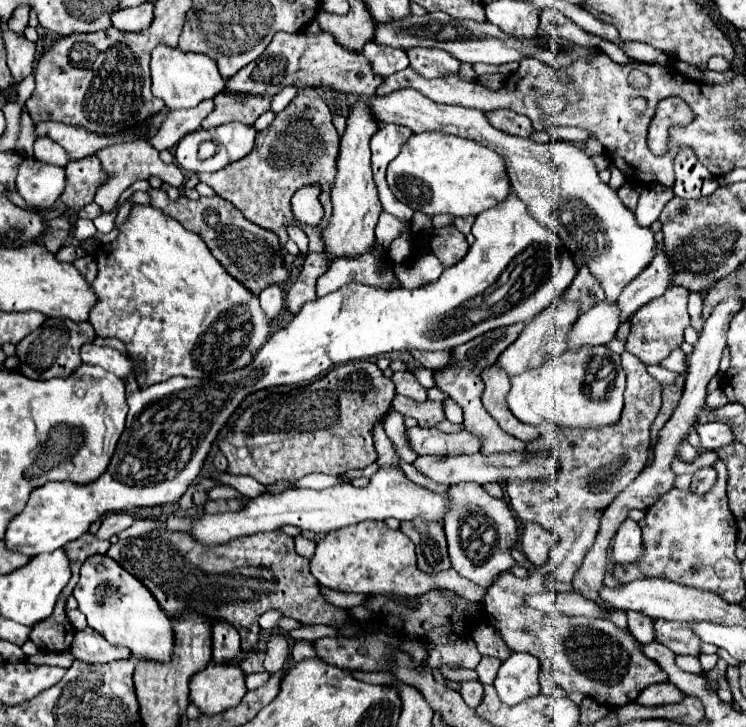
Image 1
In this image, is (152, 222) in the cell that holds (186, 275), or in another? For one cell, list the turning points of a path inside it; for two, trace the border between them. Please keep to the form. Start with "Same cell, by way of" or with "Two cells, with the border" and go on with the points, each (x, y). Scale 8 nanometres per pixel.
Same cell, by way of (156, 241)

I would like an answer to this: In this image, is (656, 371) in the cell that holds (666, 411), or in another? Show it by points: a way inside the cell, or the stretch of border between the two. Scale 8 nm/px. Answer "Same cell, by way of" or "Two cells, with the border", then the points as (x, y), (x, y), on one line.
Two cells, with the border (663, 387), (667, 385), (673, 385), (679, 375)

